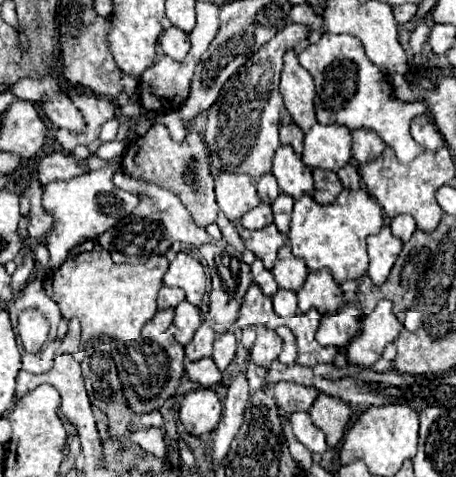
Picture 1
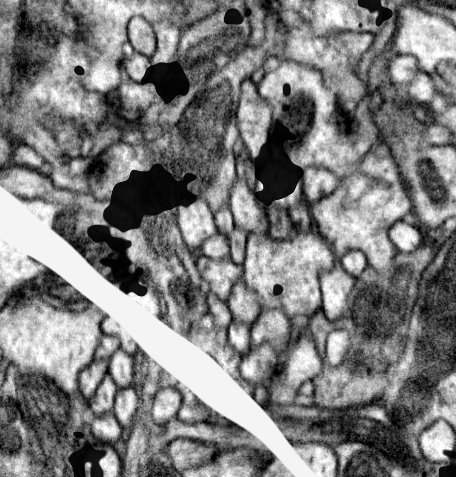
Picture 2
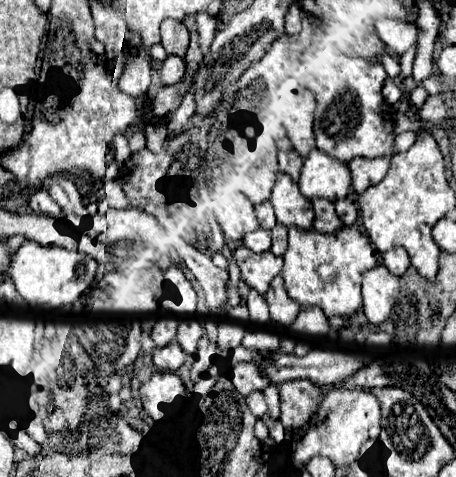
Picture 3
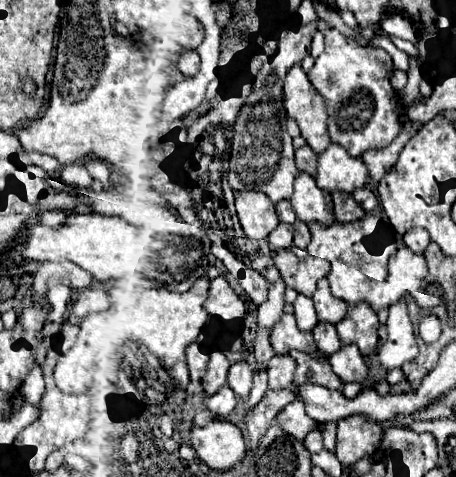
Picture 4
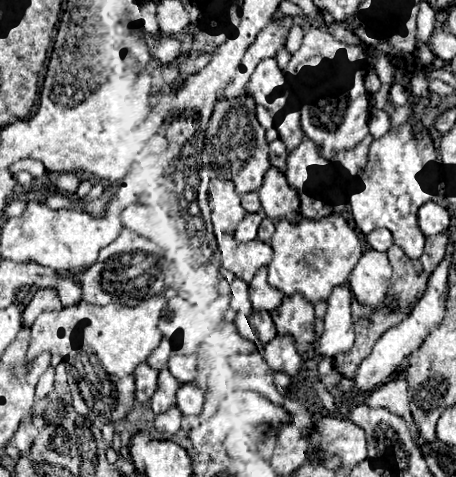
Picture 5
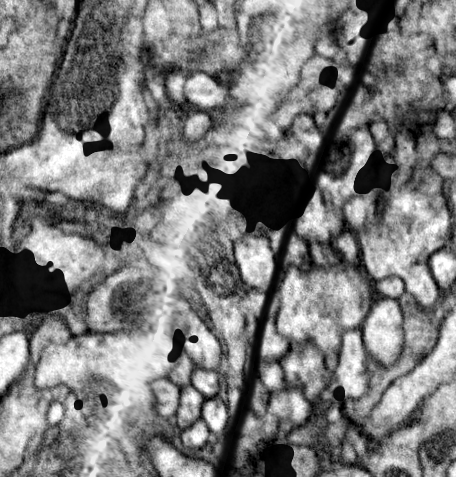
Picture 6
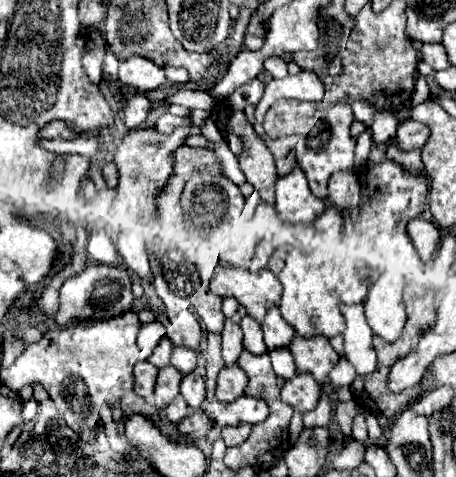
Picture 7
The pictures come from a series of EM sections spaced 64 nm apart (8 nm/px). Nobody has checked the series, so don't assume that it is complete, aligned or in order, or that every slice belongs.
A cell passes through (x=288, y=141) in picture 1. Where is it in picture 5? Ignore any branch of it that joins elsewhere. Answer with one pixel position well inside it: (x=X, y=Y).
(x=278, y=152)

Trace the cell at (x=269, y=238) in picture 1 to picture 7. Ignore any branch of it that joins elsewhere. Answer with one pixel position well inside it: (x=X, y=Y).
(x=258, y=292)

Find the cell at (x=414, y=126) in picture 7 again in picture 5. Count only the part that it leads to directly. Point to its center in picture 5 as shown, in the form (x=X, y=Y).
(x=446, y=121)

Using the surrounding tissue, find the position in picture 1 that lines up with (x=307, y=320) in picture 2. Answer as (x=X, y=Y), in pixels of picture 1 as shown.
(x=354, y=288)

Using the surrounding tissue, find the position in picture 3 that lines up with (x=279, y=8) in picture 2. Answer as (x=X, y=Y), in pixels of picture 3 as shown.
(x=314, y=6)

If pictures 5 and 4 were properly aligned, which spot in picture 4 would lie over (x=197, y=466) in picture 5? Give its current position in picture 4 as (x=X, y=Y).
(x=253, y=444)

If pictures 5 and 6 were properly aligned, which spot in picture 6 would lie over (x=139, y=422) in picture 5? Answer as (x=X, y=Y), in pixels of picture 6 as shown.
(x=164, y=436)

